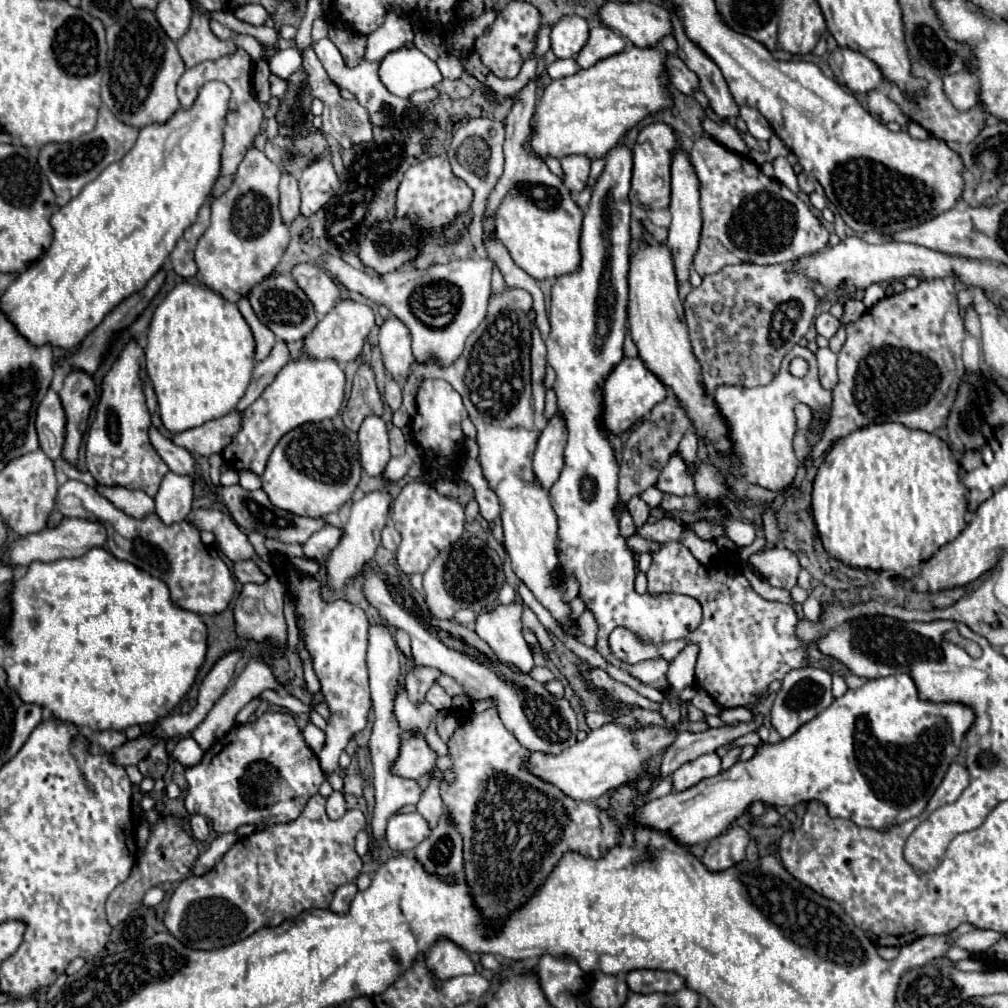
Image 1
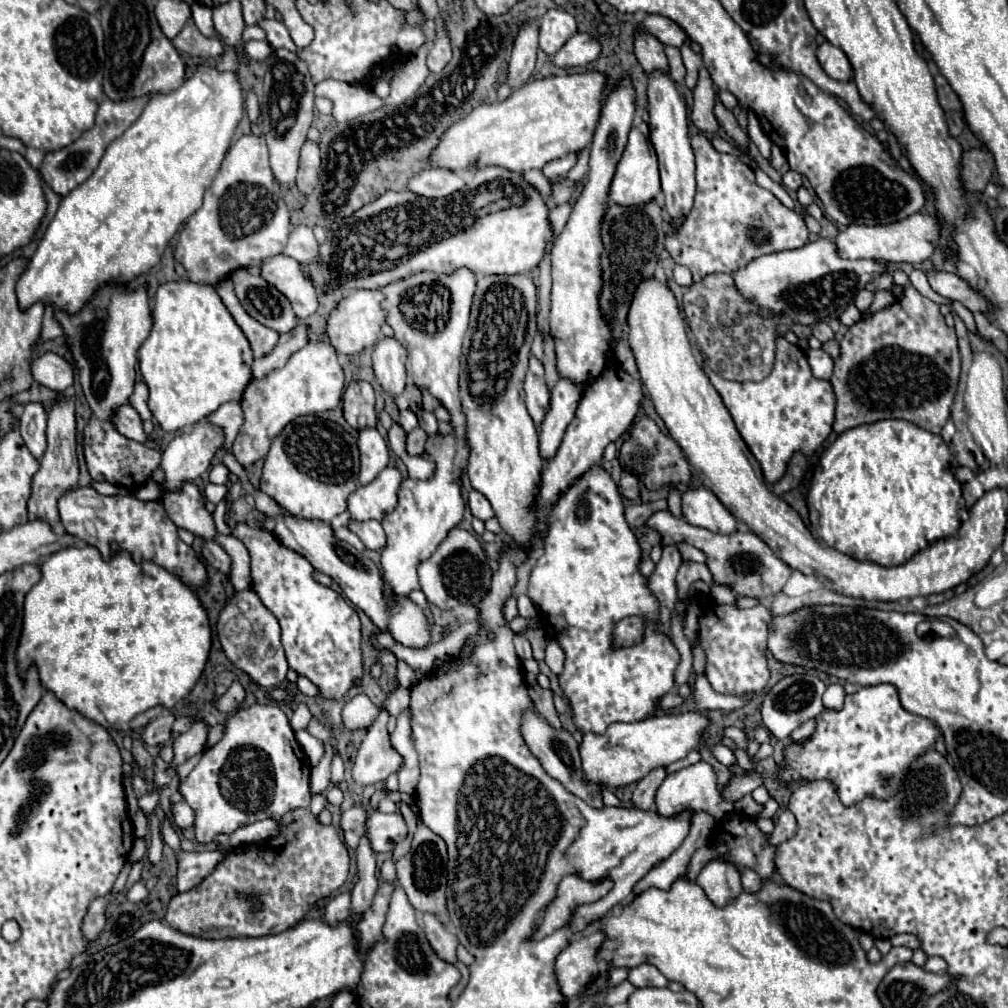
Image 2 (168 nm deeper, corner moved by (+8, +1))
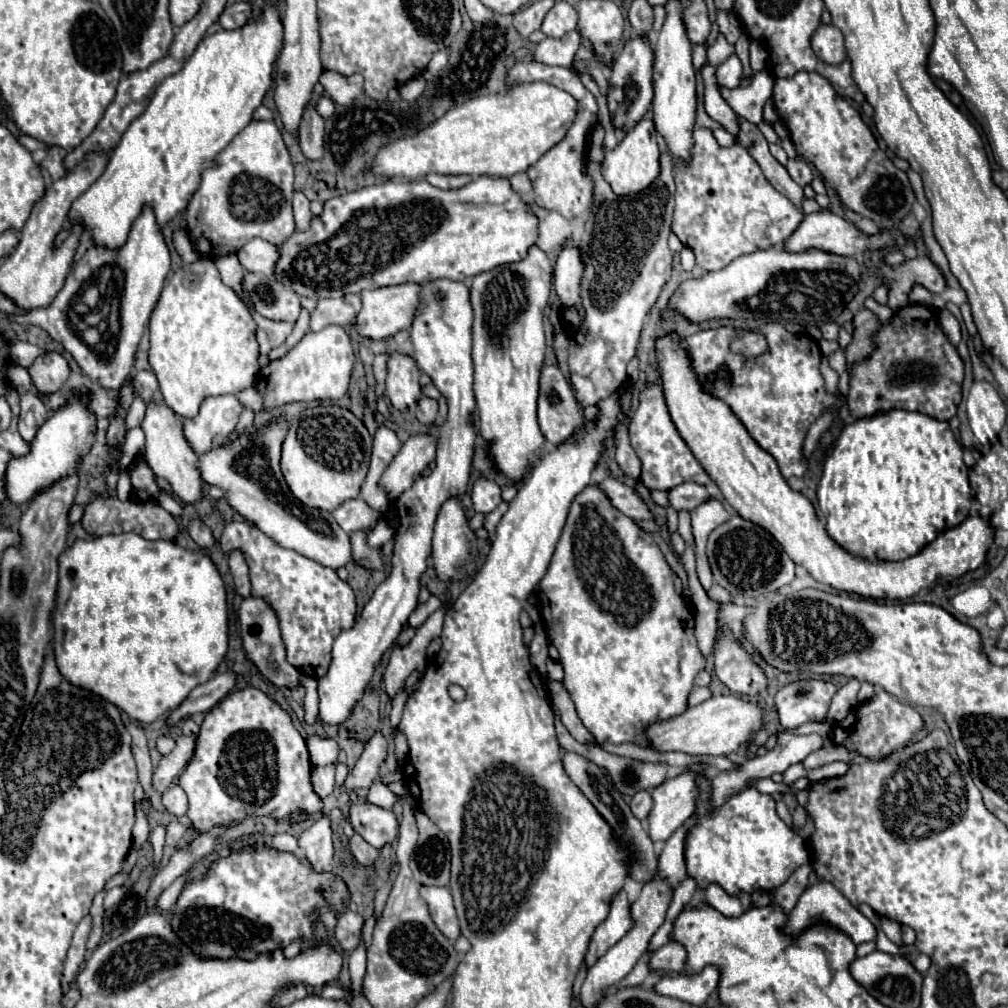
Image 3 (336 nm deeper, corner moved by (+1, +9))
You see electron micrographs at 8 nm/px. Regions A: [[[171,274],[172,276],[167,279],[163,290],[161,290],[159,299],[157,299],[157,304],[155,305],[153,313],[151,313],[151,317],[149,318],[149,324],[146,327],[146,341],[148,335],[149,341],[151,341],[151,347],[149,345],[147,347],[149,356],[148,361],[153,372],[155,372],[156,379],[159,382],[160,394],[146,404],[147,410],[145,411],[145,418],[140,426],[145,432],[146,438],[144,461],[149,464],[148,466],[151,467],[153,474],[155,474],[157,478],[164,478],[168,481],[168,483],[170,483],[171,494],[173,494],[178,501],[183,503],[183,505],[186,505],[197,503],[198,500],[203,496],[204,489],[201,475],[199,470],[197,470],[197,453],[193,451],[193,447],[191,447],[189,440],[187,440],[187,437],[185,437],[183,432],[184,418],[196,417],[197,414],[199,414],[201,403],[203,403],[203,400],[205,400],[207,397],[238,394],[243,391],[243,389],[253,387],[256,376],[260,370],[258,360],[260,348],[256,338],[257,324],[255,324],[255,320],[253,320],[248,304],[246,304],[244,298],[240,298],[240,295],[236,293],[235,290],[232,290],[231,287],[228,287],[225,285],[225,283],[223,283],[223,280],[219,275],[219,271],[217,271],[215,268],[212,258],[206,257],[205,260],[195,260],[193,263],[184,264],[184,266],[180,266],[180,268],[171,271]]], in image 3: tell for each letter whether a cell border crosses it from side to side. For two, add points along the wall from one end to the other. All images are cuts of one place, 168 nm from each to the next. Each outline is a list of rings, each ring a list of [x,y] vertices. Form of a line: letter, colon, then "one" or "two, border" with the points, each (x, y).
A: two, border (159, 394), (161, 399), (183, 418)

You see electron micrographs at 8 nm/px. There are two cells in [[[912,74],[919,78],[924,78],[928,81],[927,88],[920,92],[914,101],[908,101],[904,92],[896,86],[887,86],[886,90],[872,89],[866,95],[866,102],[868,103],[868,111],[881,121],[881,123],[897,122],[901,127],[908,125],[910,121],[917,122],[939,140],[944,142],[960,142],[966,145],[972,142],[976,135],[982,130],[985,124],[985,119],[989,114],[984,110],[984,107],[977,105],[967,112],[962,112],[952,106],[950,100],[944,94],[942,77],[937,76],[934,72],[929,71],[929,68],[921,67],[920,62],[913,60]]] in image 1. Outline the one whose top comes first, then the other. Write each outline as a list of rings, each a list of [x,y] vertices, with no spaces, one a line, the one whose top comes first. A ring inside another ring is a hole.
[[[913,60],[912,74],[928,81],[927,88],[923,92],[920,92],[914,101],[908,101],[904,92],[901,92],[900,88],[896,86],[887,86],[886,93],[888,97],[900,106],[902,112],[904,112],[911,121],[920,124],[931,136],[935,136],[939,140],[944,140],[944,142],[960,142],[960,144],[963,145],[972,142],[980,130],[982,130],[985,124],[984,121],[989,115],[984,110],[984,107],[977,105],[975,108],[967,110],[967,112],[962,112],[954,108],[950,100],[946,97],[946,94],[944,94],[942,77],[929,71],[929,68],[921,67],[920,62],[917,62],[917,60]]]
[[[872,89],[866,95],[868,111],[881,121],[881,123],[897,122],[901,127],[911,121],[898,104],[888,97],[886,90]]]

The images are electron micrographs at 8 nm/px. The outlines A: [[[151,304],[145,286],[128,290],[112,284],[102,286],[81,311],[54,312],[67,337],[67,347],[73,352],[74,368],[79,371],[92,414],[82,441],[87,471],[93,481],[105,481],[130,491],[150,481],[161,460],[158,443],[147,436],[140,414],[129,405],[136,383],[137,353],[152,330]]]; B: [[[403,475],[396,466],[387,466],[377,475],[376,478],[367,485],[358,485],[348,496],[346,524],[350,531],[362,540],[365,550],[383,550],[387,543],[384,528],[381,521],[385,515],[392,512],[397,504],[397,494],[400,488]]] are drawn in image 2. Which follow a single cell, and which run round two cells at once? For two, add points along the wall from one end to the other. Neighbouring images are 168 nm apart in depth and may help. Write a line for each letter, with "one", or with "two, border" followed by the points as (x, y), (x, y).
A: two, border (128, 404), (122, 403), (113, 411), (112, 424), (126, 437), (146, 444), (160, 453)
B: two, border (347, 519), (356, 521), (375, 519), (380, 522)

